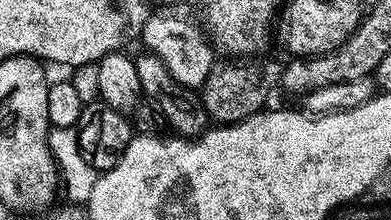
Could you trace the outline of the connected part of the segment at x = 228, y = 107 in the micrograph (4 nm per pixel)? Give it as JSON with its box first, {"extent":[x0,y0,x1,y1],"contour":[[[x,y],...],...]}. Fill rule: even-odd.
{"extent":[199,57,282,125],"contour":[[[249,57],[244,61],[214,62],[207,81],[199,89],[201,104],[210,120],[217,125],[238,123],[247,117],[257,115],[266,106],[269,94],[278,90],[281,82],[282,64],[266,57]]]}

